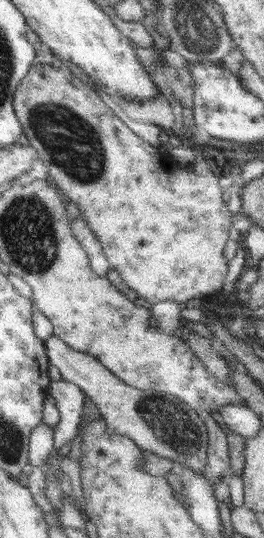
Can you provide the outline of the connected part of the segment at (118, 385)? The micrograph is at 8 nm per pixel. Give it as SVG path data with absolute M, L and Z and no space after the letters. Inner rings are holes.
M52 335L47 344L48 359L56 366L61 378L75 383L94 402L106 420L109 432L118 432L133 439L141 451L155 453L172 460L176 466L189 467L201 472L207 458L207 431L203 420L192 408L175 396L158 390L141 390L111 373L88 353L72 349L63 339Z

